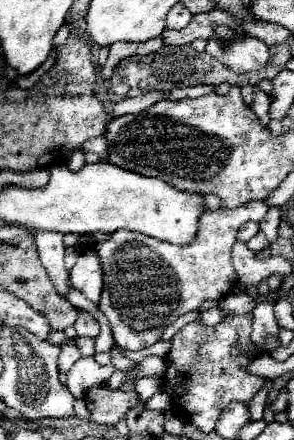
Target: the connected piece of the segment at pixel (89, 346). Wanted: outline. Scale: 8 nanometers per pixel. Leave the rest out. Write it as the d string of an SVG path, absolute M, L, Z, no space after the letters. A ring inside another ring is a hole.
M77 338L77 348L79 348L81 356L93 358L93 354L95 354L95 340L91 340L91 338Z

